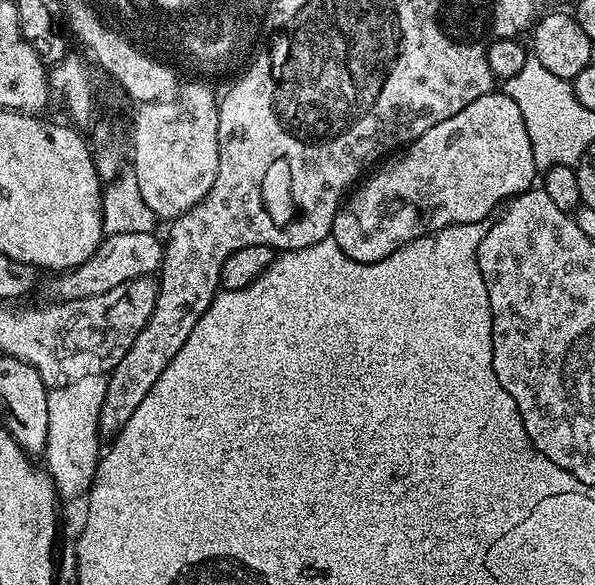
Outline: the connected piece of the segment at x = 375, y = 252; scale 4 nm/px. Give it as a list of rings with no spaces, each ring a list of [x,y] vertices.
[[[491,92],[472,100],[468,108],[460,108],[456,116],[440,120],[440,124],[428,128],[424,136],[383,161],[339,206],[330,233],[334,243],[352,260],[379,262],[399,250],[405,242],[433,234],[435,230],[456,224],[486,222],[503,203],[535,185],[534,170],[532,140],[520,104],[505,92]]]

